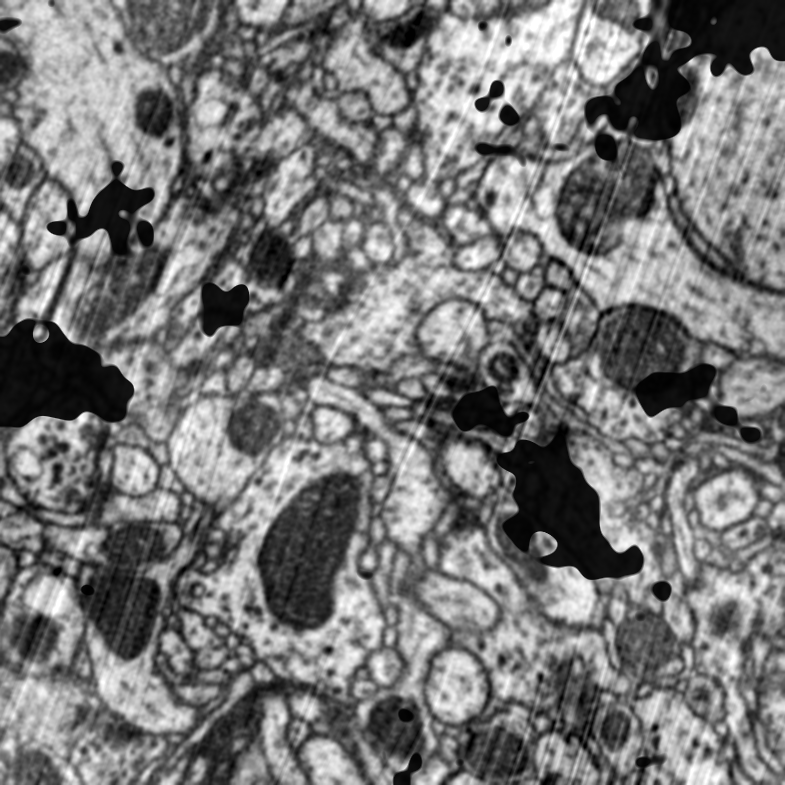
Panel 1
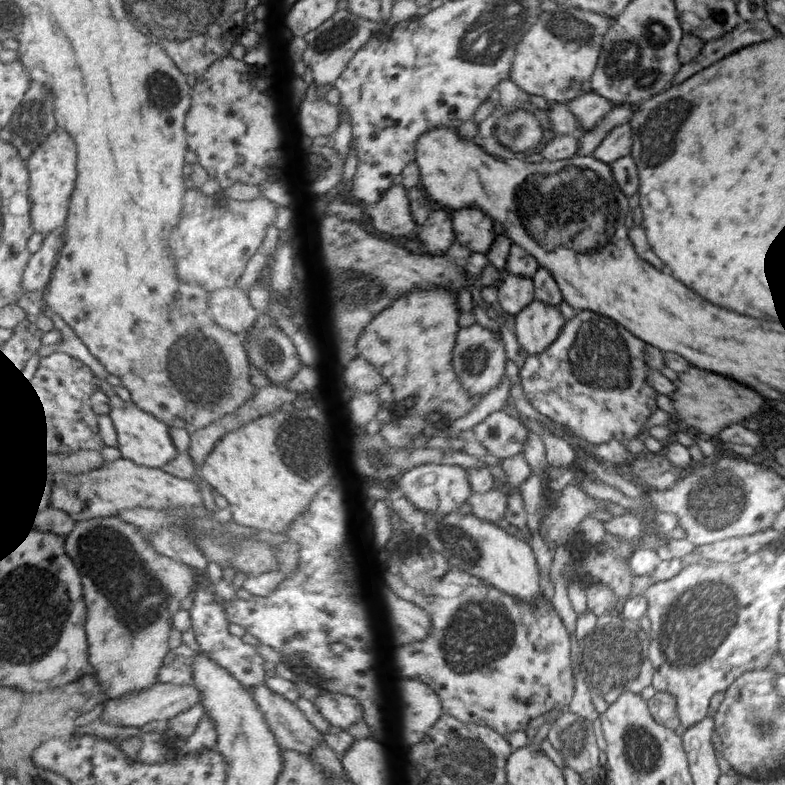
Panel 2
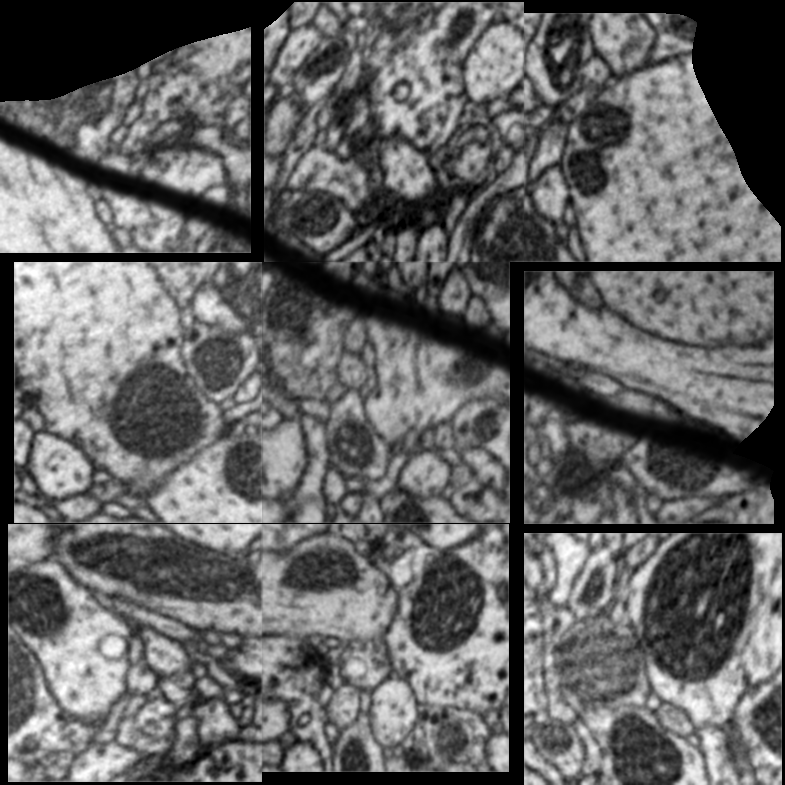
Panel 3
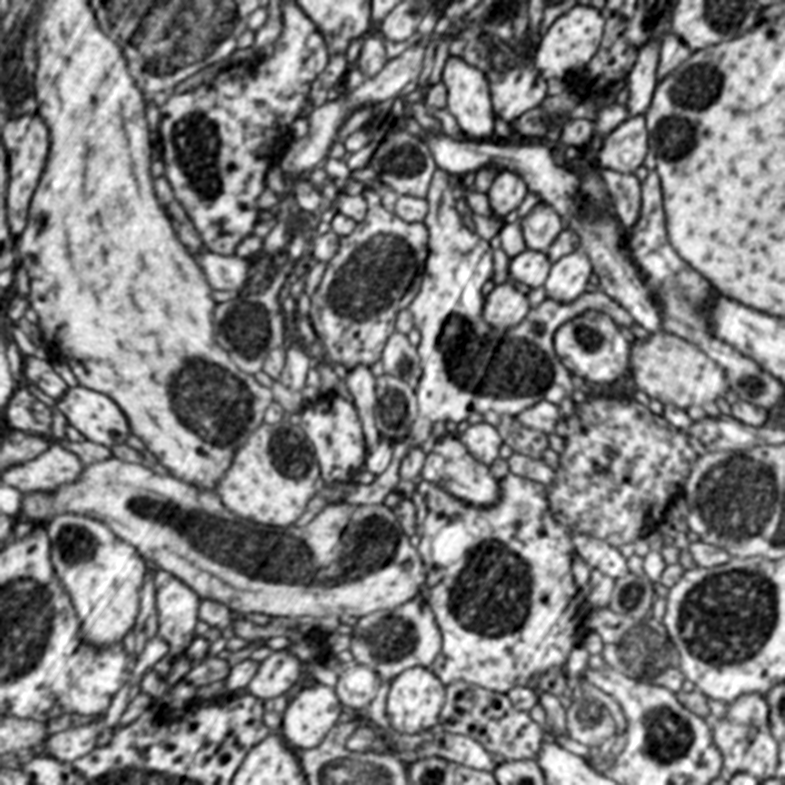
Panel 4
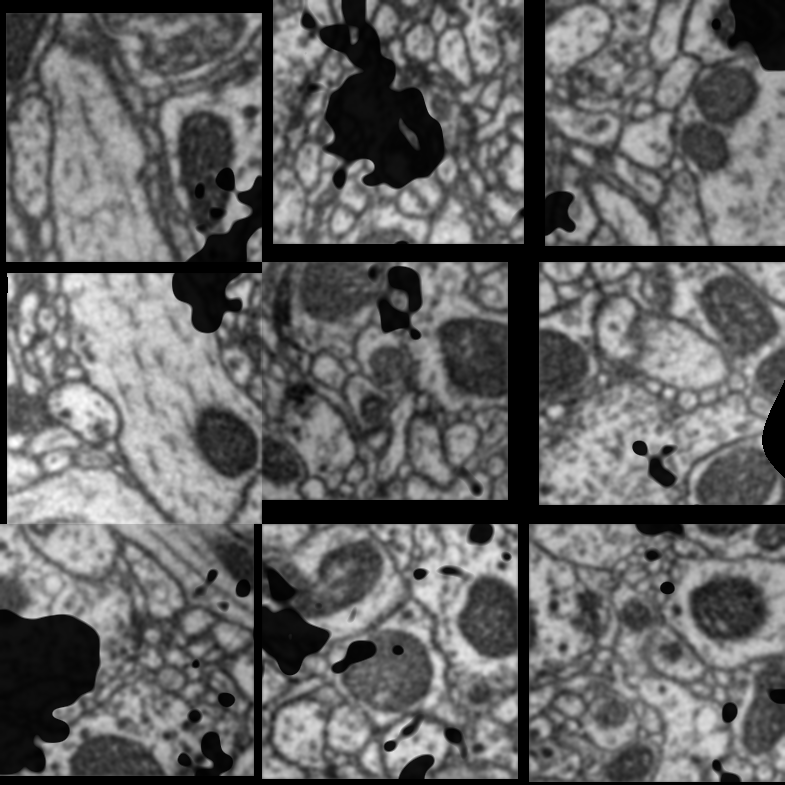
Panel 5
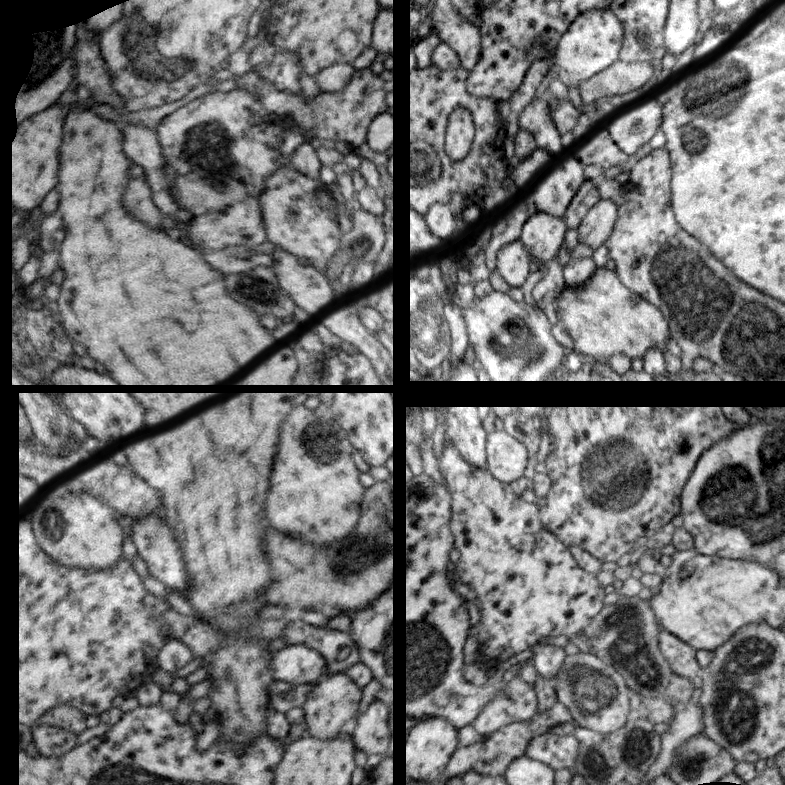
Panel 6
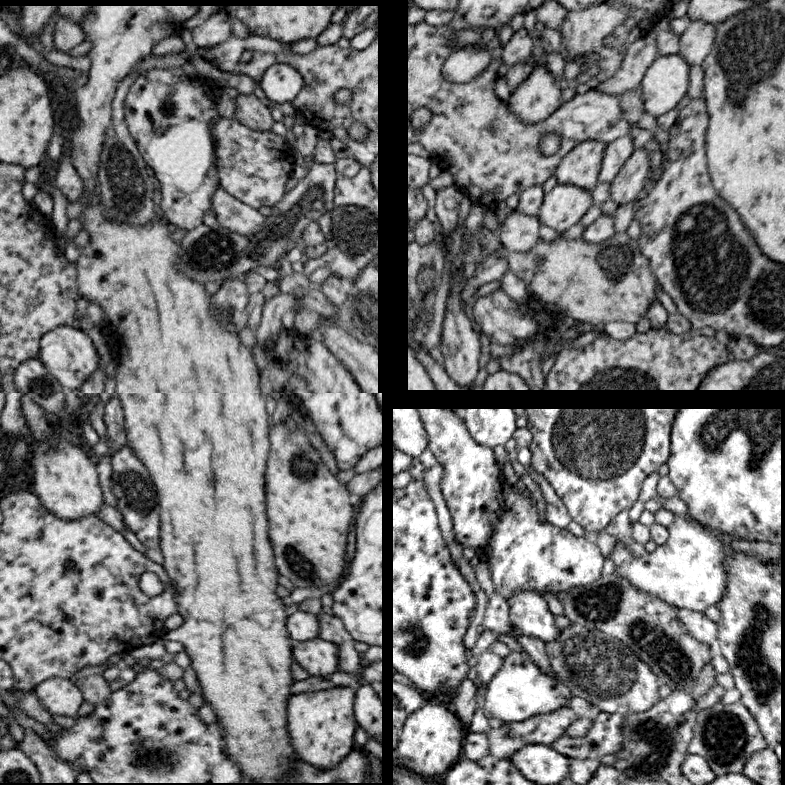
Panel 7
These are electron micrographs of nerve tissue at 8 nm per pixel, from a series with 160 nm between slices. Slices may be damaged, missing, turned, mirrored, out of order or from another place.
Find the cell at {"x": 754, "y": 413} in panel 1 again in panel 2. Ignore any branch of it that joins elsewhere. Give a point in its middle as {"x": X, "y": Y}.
{"x": 705, "y": 399}

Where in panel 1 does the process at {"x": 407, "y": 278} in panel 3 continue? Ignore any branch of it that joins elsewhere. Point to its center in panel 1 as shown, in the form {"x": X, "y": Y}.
{"x": 521, "y": 253}

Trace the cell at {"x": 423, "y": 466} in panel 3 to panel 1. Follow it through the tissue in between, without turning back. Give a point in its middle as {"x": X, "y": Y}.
{"x": 470, "y": 467}

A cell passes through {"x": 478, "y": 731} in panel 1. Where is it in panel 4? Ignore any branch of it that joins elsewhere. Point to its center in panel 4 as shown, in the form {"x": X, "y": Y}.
{"x": 489, "y": 718}

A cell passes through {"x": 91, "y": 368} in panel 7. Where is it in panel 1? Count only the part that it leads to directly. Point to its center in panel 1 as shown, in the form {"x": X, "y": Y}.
{"x": 134, "y": 471}

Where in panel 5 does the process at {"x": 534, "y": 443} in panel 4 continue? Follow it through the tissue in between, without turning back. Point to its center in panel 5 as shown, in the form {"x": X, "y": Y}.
{"x": 495, "y": 425}

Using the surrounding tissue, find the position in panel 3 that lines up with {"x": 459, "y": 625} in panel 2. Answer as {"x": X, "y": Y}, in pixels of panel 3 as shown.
{"x": 430, "y": 610}

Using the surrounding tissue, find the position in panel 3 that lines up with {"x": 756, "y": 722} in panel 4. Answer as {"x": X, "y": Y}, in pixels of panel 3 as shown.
{"x": 729, "y": 734}

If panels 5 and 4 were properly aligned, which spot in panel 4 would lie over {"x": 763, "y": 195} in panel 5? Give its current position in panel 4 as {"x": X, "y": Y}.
{"x": 726, "y": 190}

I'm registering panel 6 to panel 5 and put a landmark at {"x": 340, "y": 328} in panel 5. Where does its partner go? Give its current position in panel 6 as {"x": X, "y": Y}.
{"x": 386, "y": 298}

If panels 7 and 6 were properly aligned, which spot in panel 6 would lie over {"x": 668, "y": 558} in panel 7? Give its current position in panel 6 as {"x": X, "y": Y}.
{"x": 666, "y": 596}

